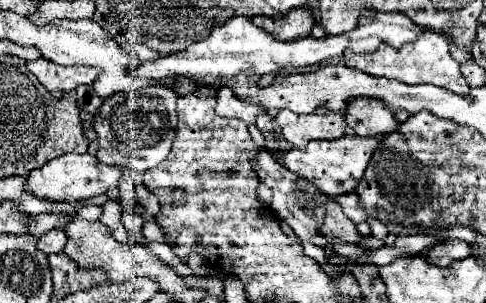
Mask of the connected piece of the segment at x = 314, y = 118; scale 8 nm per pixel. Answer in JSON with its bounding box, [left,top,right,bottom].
[283,107,347,147]

